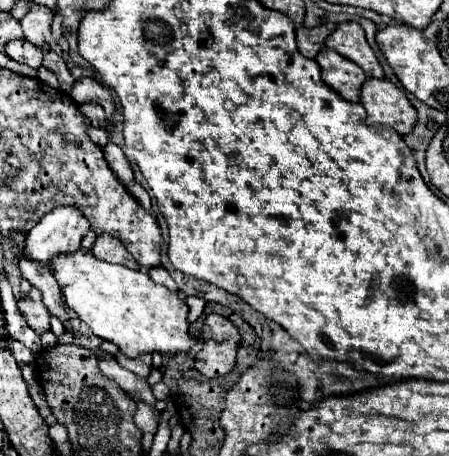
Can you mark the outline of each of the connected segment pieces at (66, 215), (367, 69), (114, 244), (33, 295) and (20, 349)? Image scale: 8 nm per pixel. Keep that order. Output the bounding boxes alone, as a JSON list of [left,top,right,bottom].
[[24,206,90,266],[326,22,384,78],[92,234,140,270],[18,288,50,334],[10,340,34,364]]

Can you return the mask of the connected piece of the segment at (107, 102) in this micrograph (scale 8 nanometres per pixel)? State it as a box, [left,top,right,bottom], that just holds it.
[67,78,114,120]

